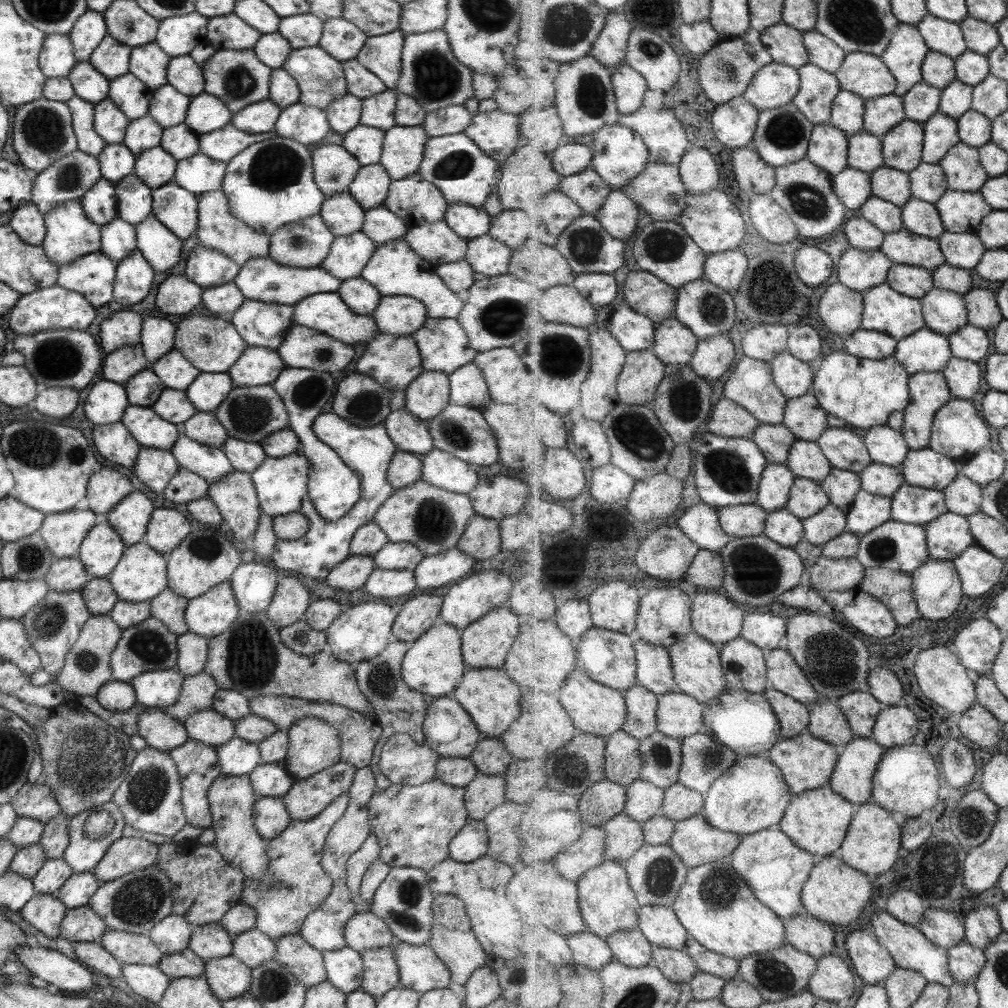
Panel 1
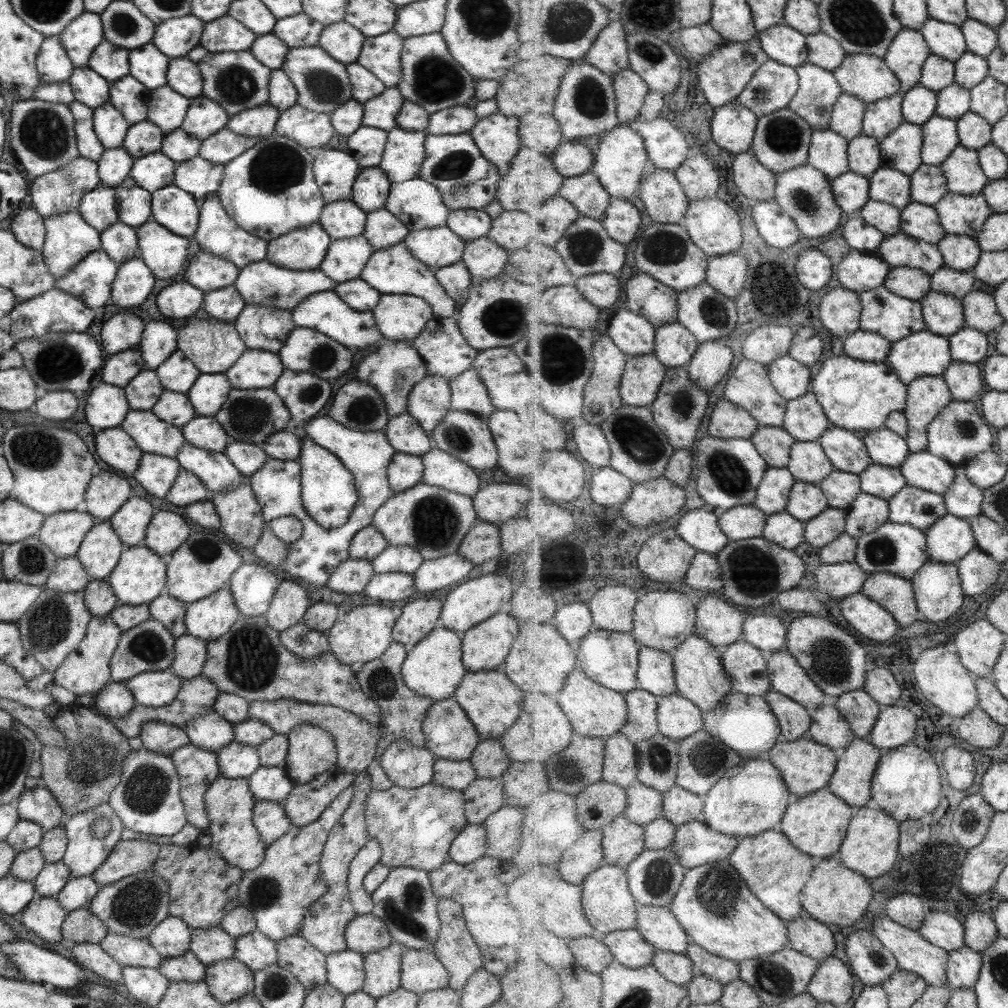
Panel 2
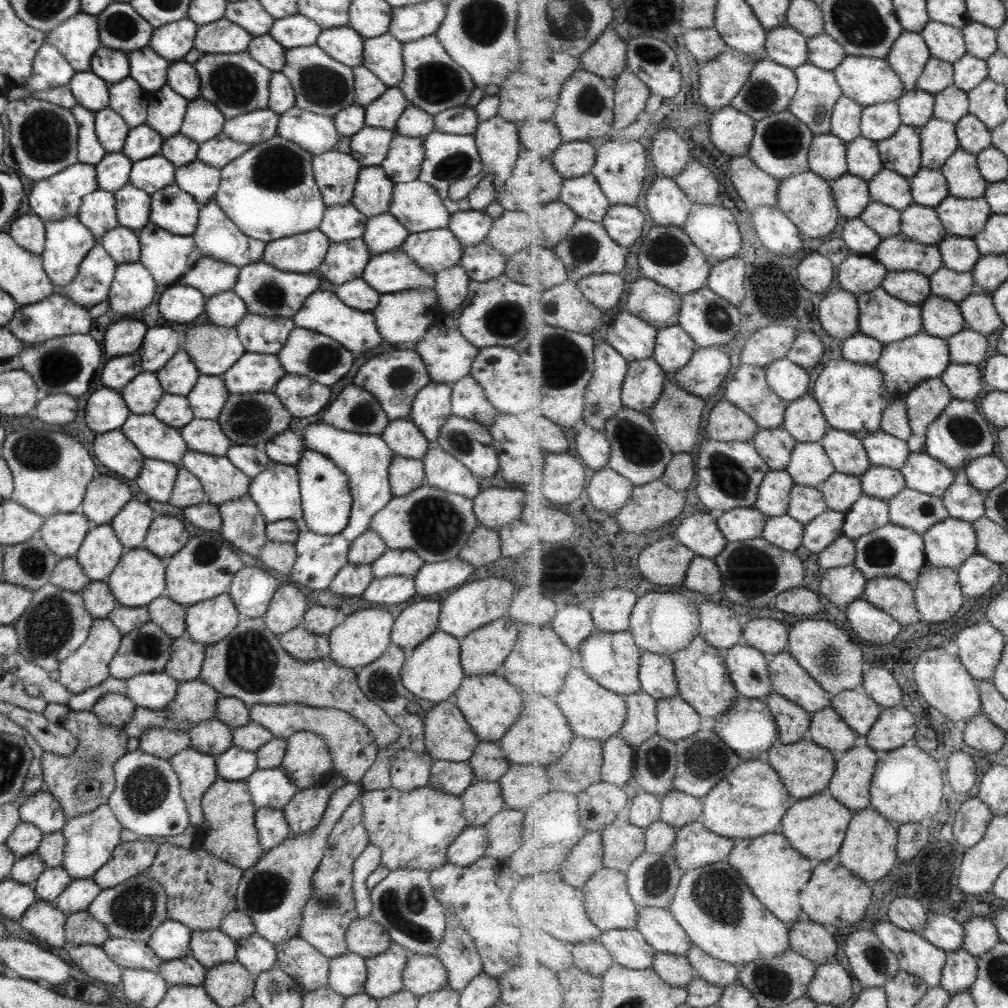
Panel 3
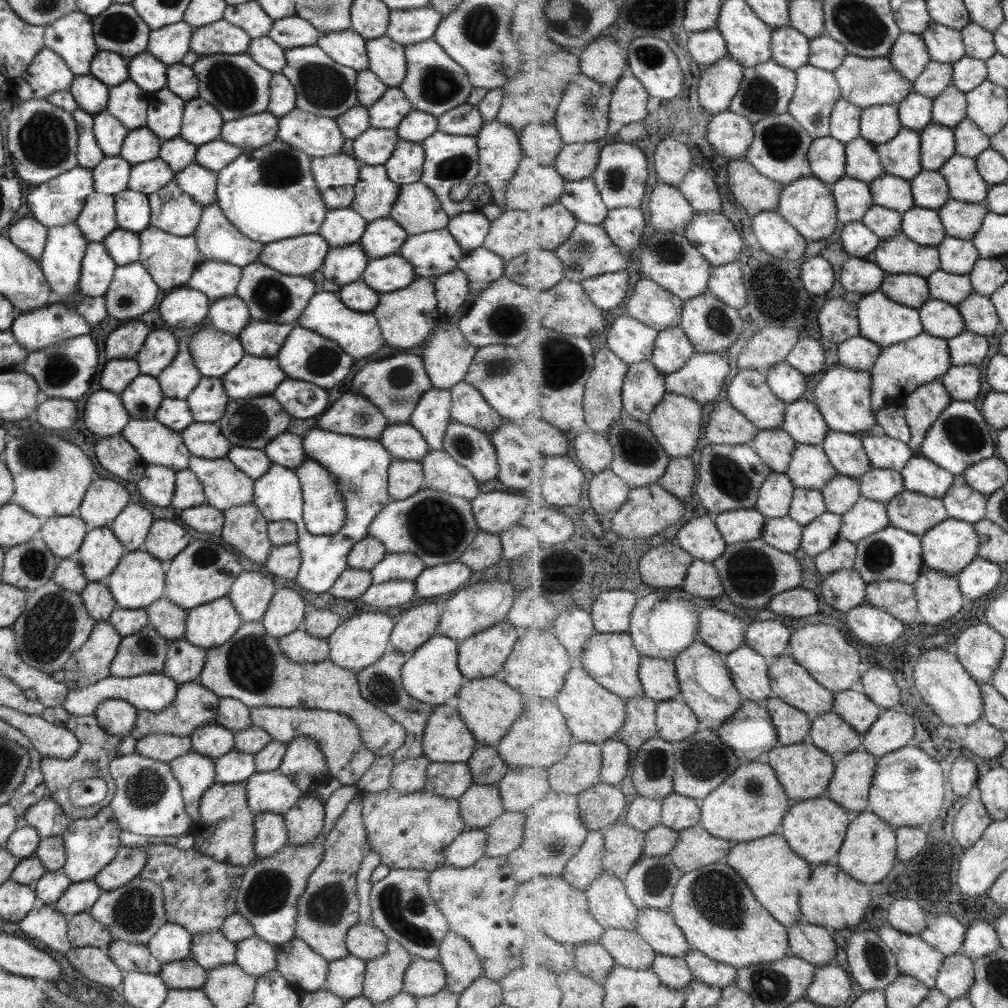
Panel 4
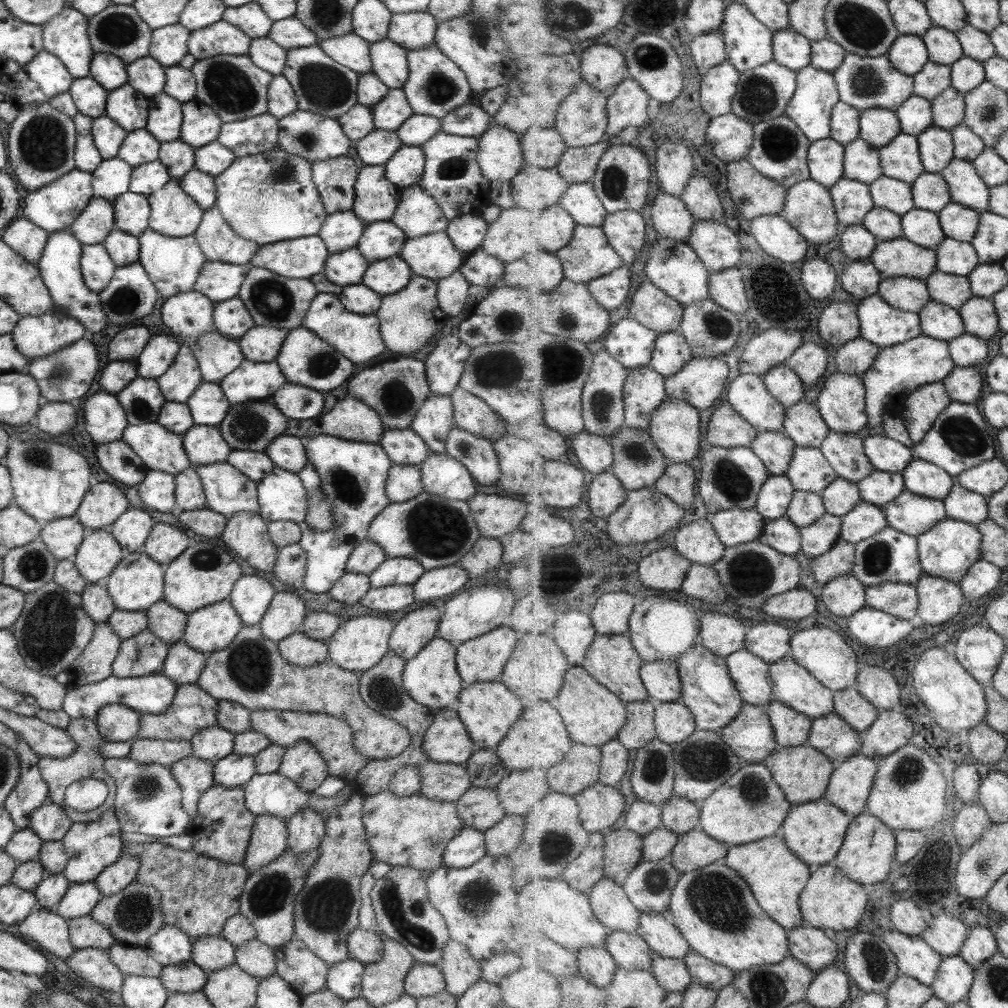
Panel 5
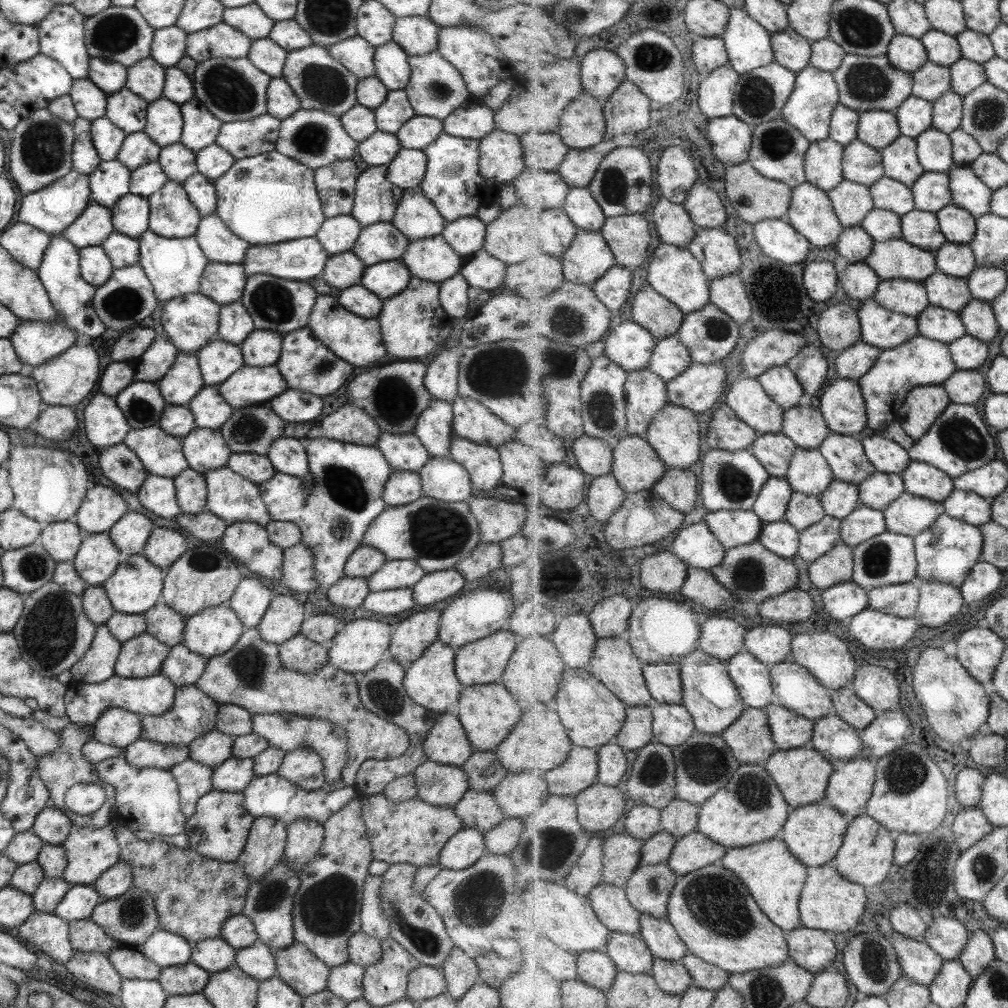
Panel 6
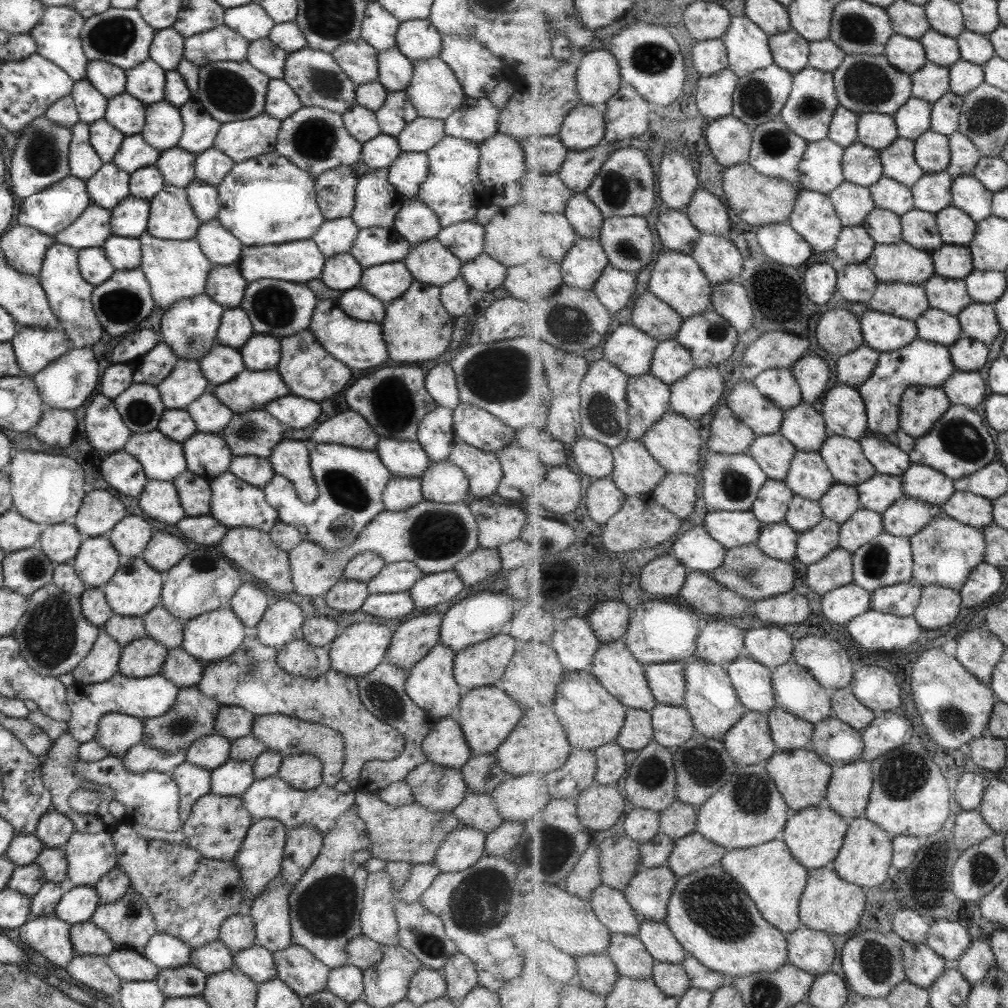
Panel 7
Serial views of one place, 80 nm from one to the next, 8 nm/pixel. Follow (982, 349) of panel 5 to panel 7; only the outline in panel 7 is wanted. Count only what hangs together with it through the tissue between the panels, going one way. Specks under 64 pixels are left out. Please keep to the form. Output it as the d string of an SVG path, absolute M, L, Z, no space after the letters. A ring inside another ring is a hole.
M963 336L960 341L952 344L952 361L961 371L973 371L983 368L989 358L989 346L979 340Z

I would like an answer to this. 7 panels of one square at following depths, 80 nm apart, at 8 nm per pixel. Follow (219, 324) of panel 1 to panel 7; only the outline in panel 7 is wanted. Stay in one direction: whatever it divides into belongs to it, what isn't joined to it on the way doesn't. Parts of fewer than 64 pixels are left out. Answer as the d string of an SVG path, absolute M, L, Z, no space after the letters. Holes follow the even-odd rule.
M219 344L207 350L198 365L208 387L227 382L244 369L239 349Z

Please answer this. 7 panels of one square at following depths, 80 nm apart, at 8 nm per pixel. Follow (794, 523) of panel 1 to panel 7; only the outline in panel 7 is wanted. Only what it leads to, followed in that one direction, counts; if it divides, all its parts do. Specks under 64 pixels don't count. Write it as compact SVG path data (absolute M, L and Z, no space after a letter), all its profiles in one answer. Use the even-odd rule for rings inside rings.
M770 523L761 532L758 546L765 554L781 561L791 561L796 558L800 533L789 524Z

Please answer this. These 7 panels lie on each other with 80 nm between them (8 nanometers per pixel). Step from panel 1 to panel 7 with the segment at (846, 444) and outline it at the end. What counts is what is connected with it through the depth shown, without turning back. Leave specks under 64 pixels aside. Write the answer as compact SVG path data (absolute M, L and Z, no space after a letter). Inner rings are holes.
M835 434L828 437L819 451L837 483L856 486L877 473L857 439Z

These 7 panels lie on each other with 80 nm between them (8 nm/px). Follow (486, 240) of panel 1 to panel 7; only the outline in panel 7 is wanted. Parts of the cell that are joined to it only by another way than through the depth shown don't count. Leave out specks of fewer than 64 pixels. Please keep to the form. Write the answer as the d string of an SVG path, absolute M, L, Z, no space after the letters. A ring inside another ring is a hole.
M481 253L477 258L462 263L461 278L471 290L477 292L491 292L502 286L506 273L506 266L493 260L488 254Z

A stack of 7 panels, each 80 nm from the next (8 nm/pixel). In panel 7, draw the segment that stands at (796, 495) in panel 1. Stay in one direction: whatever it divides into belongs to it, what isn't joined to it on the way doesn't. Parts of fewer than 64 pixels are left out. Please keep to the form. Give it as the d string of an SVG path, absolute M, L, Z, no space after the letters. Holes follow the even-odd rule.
M795 495L790 502L785 522L795 531L803 534L803 532L817 527L824 518L824 510L820 501Z

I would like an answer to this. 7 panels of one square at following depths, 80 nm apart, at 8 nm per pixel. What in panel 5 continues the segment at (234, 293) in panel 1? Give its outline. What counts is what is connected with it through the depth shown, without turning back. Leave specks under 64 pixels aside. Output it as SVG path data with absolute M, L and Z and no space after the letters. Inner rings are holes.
M239 297L215 303L211 320L215 331L233 341L255 326Z

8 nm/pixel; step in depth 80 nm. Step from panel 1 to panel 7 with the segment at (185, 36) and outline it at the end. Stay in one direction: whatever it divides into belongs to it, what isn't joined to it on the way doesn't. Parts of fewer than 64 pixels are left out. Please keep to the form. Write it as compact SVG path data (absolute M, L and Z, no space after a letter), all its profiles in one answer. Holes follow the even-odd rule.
M173 28L157 30L153 35L148 56L164 72L173 70L182 60L184 39Z

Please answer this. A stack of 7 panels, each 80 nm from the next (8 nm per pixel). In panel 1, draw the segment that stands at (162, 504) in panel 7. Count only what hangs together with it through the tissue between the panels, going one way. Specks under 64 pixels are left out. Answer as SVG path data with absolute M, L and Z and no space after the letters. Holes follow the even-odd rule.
M140 447L132 471L141 484L145 484L155 494L161 494L178 467L170 451Z

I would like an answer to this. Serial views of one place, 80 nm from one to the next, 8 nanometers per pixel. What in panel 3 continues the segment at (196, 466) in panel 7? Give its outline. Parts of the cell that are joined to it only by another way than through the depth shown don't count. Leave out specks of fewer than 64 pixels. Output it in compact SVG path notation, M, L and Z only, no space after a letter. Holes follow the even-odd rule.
M194 418L178 429L187 450L213 456L226 456L230 440L223 434L216 420Z

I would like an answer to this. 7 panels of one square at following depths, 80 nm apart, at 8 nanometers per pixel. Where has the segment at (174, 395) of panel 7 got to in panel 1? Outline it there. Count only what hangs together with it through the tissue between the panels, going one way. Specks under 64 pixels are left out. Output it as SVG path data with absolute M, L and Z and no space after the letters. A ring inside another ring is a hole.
M174 348L158 358L149 369L162 382L165 389L185 391L200 373L191 363Z

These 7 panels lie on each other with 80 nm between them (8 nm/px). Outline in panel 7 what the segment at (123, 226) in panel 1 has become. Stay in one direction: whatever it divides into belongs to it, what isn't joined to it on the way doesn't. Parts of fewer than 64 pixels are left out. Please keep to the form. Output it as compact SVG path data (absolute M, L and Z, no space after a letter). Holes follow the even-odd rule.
M109 235L102 246L114 270L133 270L140 266L140 240Z

